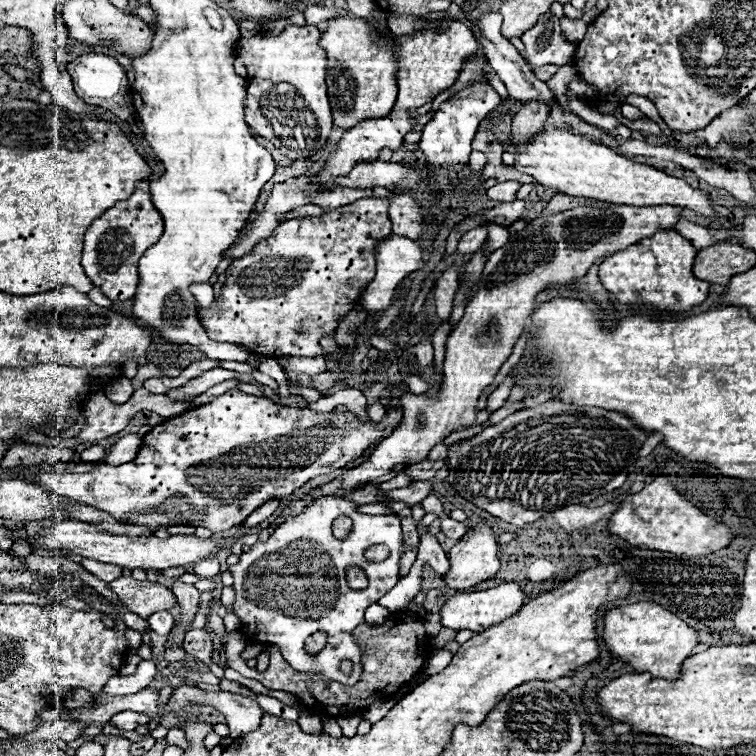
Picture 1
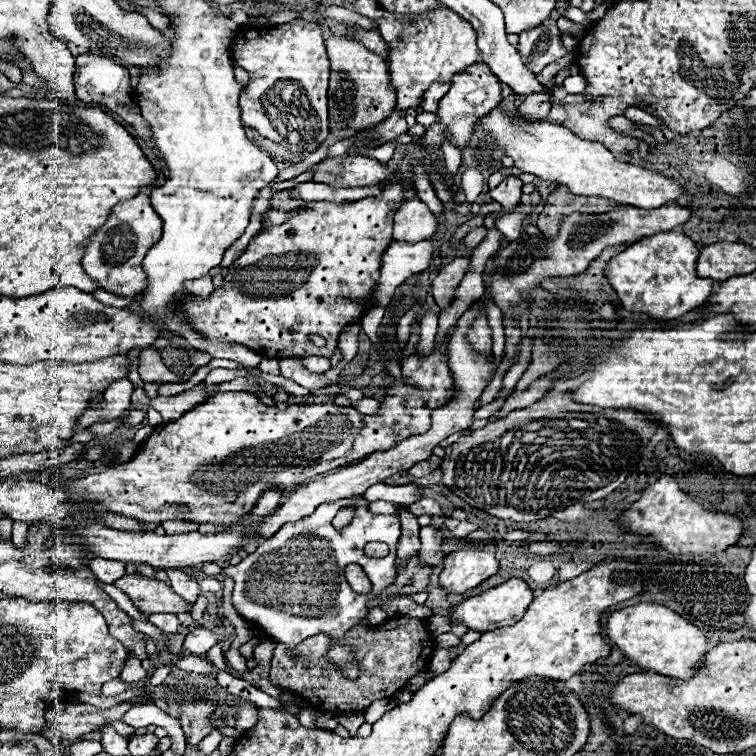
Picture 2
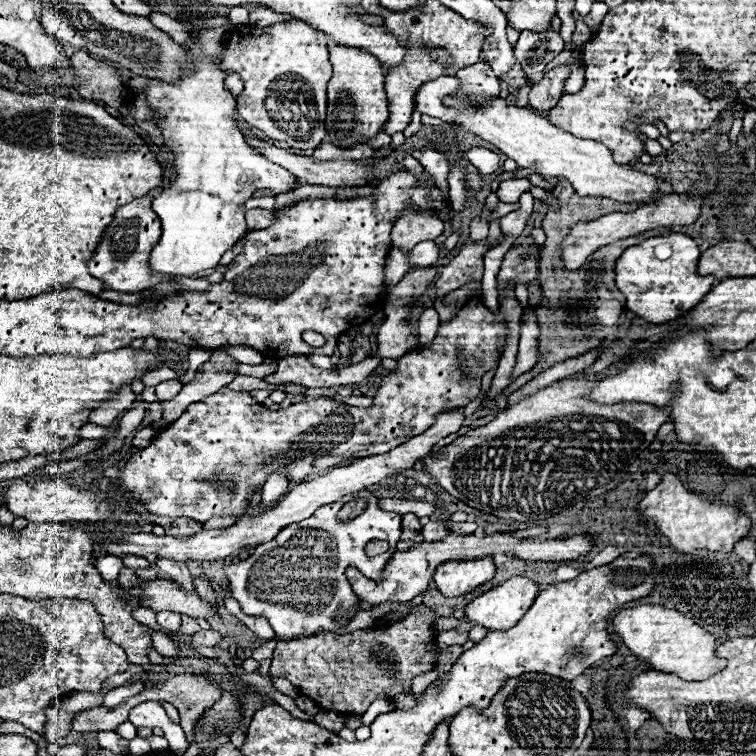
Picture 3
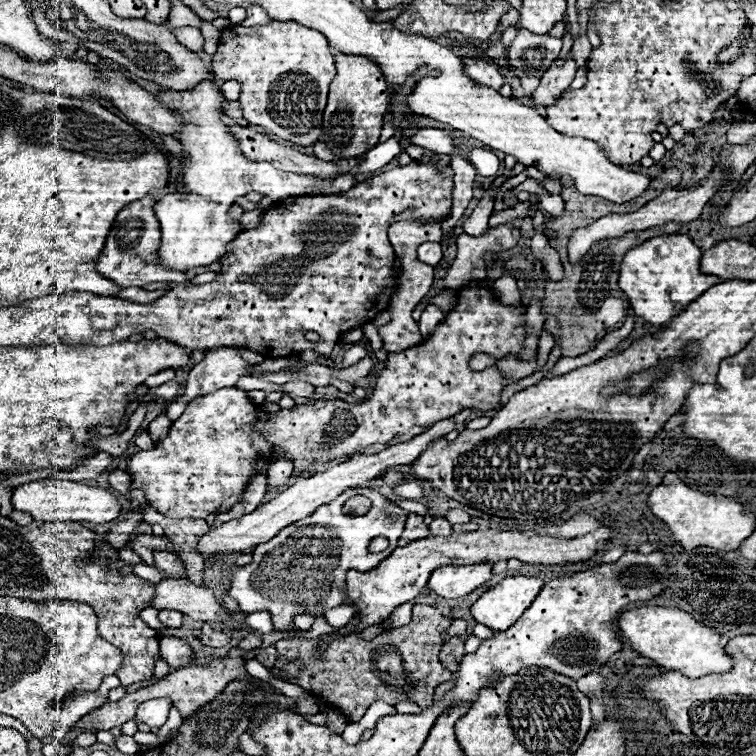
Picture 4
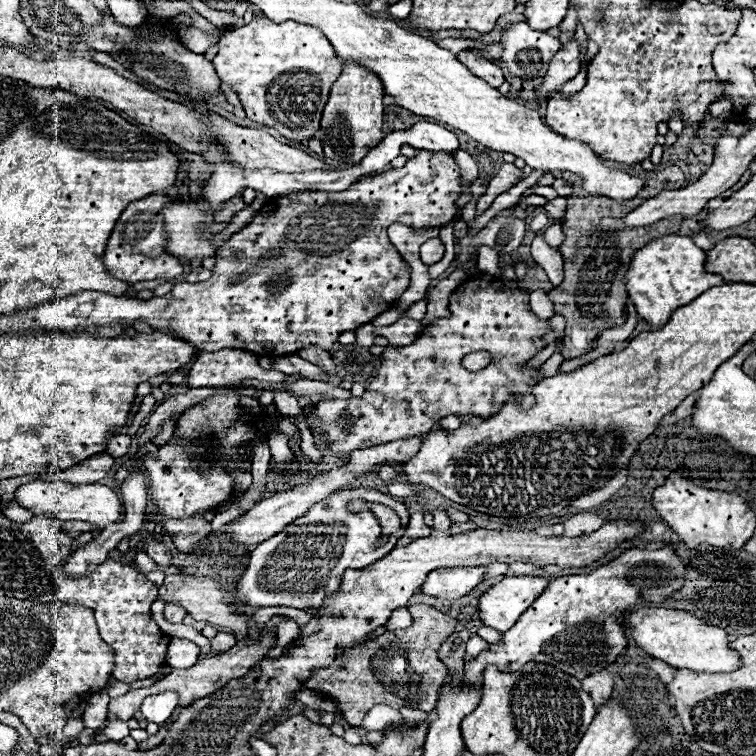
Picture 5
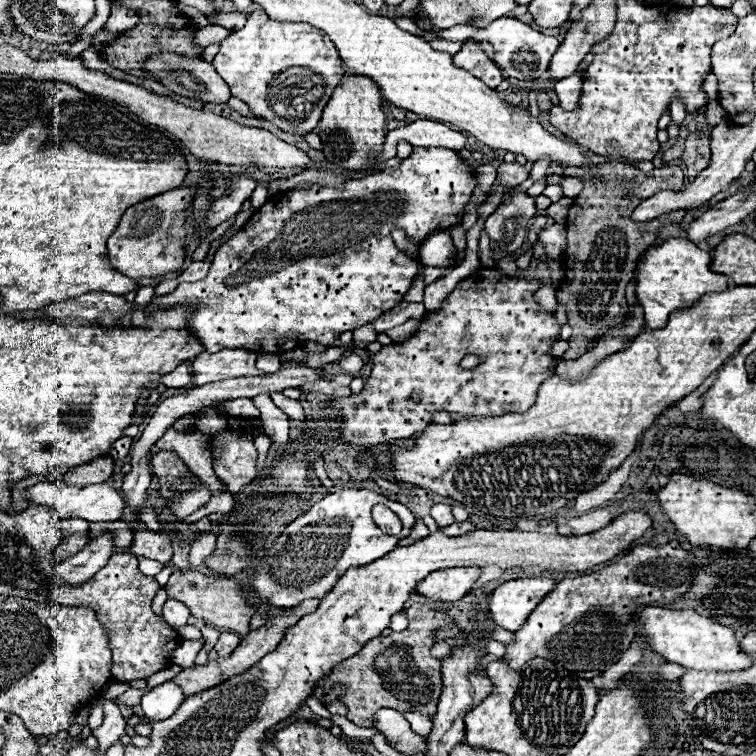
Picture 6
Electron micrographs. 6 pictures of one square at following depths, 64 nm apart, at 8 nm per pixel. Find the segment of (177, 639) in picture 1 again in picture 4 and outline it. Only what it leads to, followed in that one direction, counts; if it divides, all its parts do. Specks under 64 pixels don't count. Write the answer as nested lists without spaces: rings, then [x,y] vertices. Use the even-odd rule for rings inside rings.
[[[156,552],[154,554],[154,566],[158,570],[168,572],[174,578],[186,578],[186,568],[184,564],[178,560],[178,556],[170,554],[170,552]]]

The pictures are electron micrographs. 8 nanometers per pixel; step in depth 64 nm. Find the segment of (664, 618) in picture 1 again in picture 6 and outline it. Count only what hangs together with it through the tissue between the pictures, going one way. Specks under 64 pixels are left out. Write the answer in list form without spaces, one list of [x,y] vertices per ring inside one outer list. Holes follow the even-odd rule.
[[[648,606],[638,614],[638,624],[650,650],[664,656],[672,664],[692,670],[716,670],[716,672],[732,672],[748,668],[748,664],[752,664],[752,660],[744,656],[744,652],[740,652],[732,628],[712,622],[710,618],[704,618],[692,610],[668,610]]]

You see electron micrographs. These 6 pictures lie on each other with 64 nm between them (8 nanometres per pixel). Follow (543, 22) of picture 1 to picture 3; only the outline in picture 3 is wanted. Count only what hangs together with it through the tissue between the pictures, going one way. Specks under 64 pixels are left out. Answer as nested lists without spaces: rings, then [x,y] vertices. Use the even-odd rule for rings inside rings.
[[[546,28],[544,32],[524,30],[514,44],[516,60],[520,60],[524,72],[528,72],[528,76],[534,80],[542,78],[542,70],[546,68],[546,64],[552,62],[562,50],[564,40],[552,28]]]

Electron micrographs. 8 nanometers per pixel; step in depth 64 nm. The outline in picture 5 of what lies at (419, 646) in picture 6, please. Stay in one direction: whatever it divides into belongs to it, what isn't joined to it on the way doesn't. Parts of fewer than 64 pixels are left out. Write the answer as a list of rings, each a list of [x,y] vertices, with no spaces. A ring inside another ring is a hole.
[[[414,604],[410,606],[410,610],[414,610],[414,622],[410,628],[384,632],[372,642],[344,648],[330,666],[312,670],[312,676],[304,682],[304,688],[334,698],[340,704],[342,716],[352,726],[360,726],[362,718],[374,704],[388,704],[392,708],[412,706],[424,712],[434,710],[440,686],[448,676],[448,668],[438,660],[436,652],[442,642],[454,632],[458,620],[426,604]],[[388,658],[390,662],[398,662],[400,658],[406,660],[410,682],[382,682],[382,674],[388,674]]]

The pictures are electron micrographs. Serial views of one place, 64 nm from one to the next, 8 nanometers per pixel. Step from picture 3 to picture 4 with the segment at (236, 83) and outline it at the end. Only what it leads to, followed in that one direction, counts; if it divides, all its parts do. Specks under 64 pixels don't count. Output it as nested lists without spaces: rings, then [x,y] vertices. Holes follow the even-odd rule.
[[[227,80],[221,86],[222,93],[230,101],[237,101],[240,96],[241,86],[235,80]]]

